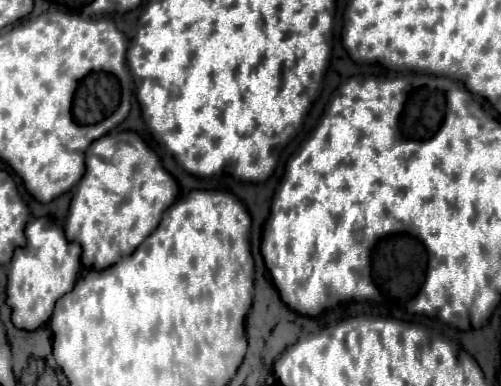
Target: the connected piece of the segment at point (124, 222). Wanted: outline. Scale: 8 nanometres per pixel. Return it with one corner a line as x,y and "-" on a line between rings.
108,133
100,137
100,141
94,141
86,153
86,173
76,187
64,225
66,237
82,245
82,263
86,269
106,269
112,263
118,263
124,255
130,255
156,229
164,209
168,209
168,205
172,205
176,197
176,179
162,167
160,157
152,147
146,145
146,141
138,133

